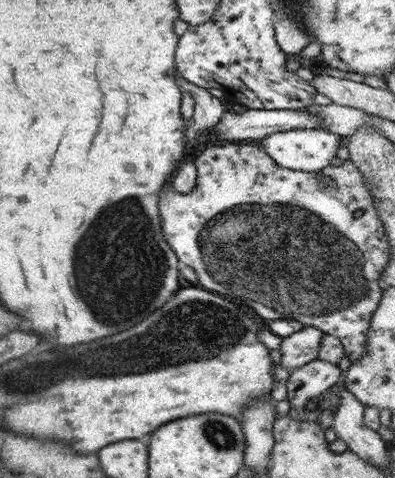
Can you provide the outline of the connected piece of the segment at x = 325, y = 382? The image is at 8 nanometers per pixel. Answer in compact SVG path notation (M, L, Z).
M319 358L293 370L287 377L286 399L292 411L301 410L305 403L335 384L341 370L338 364L329 364Z

